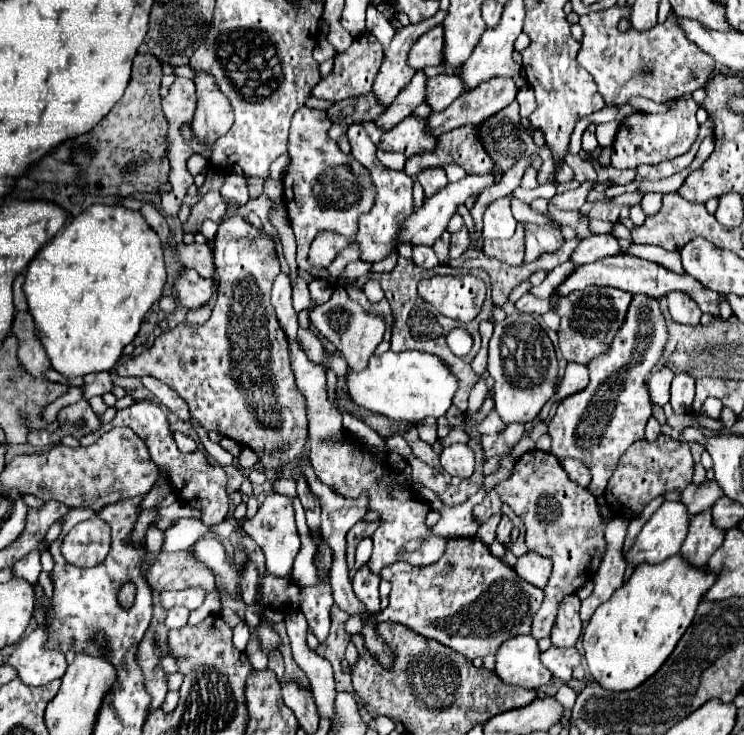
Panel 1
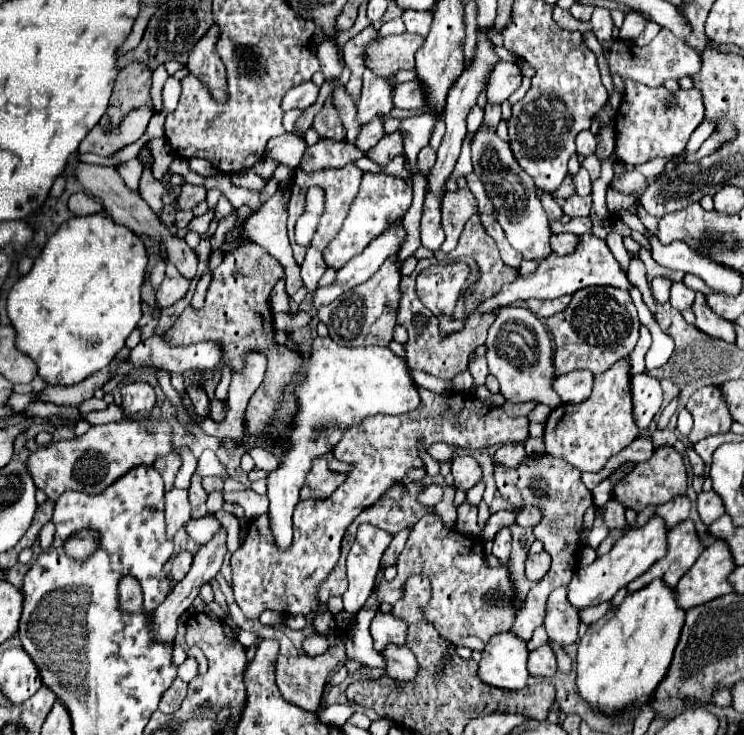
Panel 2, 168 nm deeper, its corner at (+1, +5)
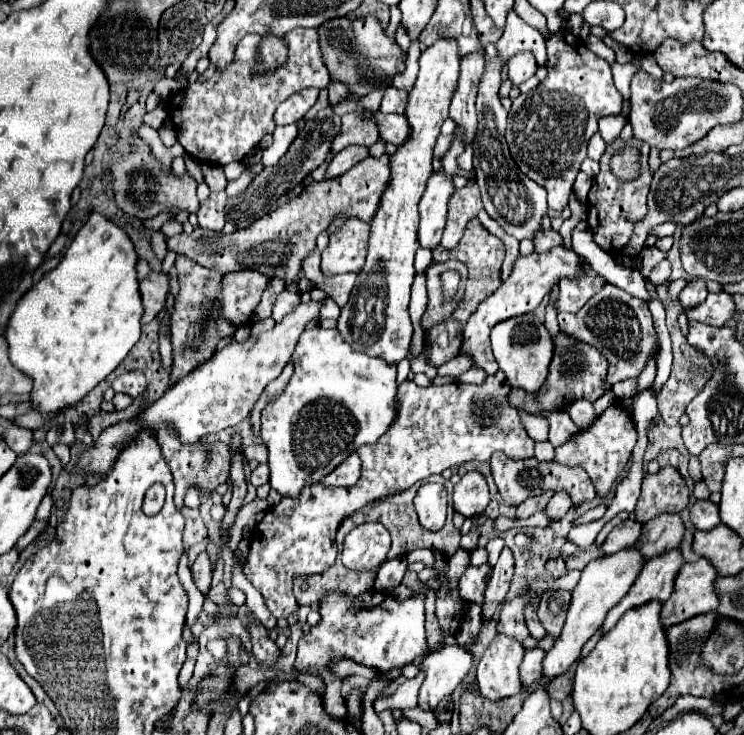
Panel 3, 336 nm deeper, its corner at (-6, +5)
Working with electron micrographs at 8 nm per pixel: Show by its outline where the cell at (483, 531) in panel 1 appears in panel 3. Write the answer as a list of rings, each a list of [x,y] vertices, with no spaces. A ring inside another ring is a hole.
[[[552,493],[530,497],[526,503],[522,503],[520,507],[516,507],[516,519],[526,519],[526,517],[534,515],[536,511],[542,511],[546,507],[546,503],[548,503],[550,497],[552,497]]]

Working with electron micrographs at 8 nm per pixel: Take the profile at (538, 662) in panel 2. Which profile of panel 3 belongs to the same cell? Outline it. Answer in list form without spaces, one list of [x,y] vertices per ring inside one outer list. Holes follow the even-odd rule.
[[[544,649],[526,651],[524,661],[520,665],[520,679],[522,679],[524,689],[532,689],[534,683],[540,683],[544,679],[544,675],[542,675],[542,671],[544,671],[544,667],[542,667],[544,653],[546,653]]]

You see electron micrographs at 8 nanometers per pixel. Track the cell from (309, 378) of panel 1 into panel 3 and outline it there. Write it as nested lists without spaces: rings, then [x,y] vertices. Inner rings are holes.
[[[364,523],[348,533],[344,539],[342,563],[360,573],[376,571],[388,557],[390,533],[382,523]]]

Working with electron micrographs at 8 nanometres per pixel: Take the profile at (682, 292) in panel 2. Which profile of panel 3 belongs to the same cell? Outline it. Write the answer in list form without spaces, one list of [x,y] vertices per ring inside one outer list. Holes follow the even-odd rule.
[[[696,279],[696,281],[690,281],[678,295],[680,299],[680,305],[682,309],[692,309],[692,305],[700,305],[700,301],[704,301],[708,295],[708,289],[704,285],[704,281]]]

